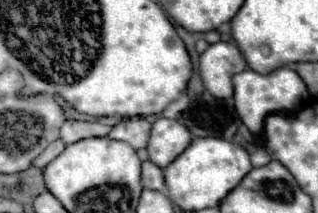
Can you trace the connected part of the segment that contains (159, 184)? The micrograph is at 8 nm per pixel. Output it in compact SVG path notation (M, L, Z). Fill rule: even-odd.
M152 161L142 163L142 185L146 189L158 189L164 191L164 171L158 165L152 165Z

